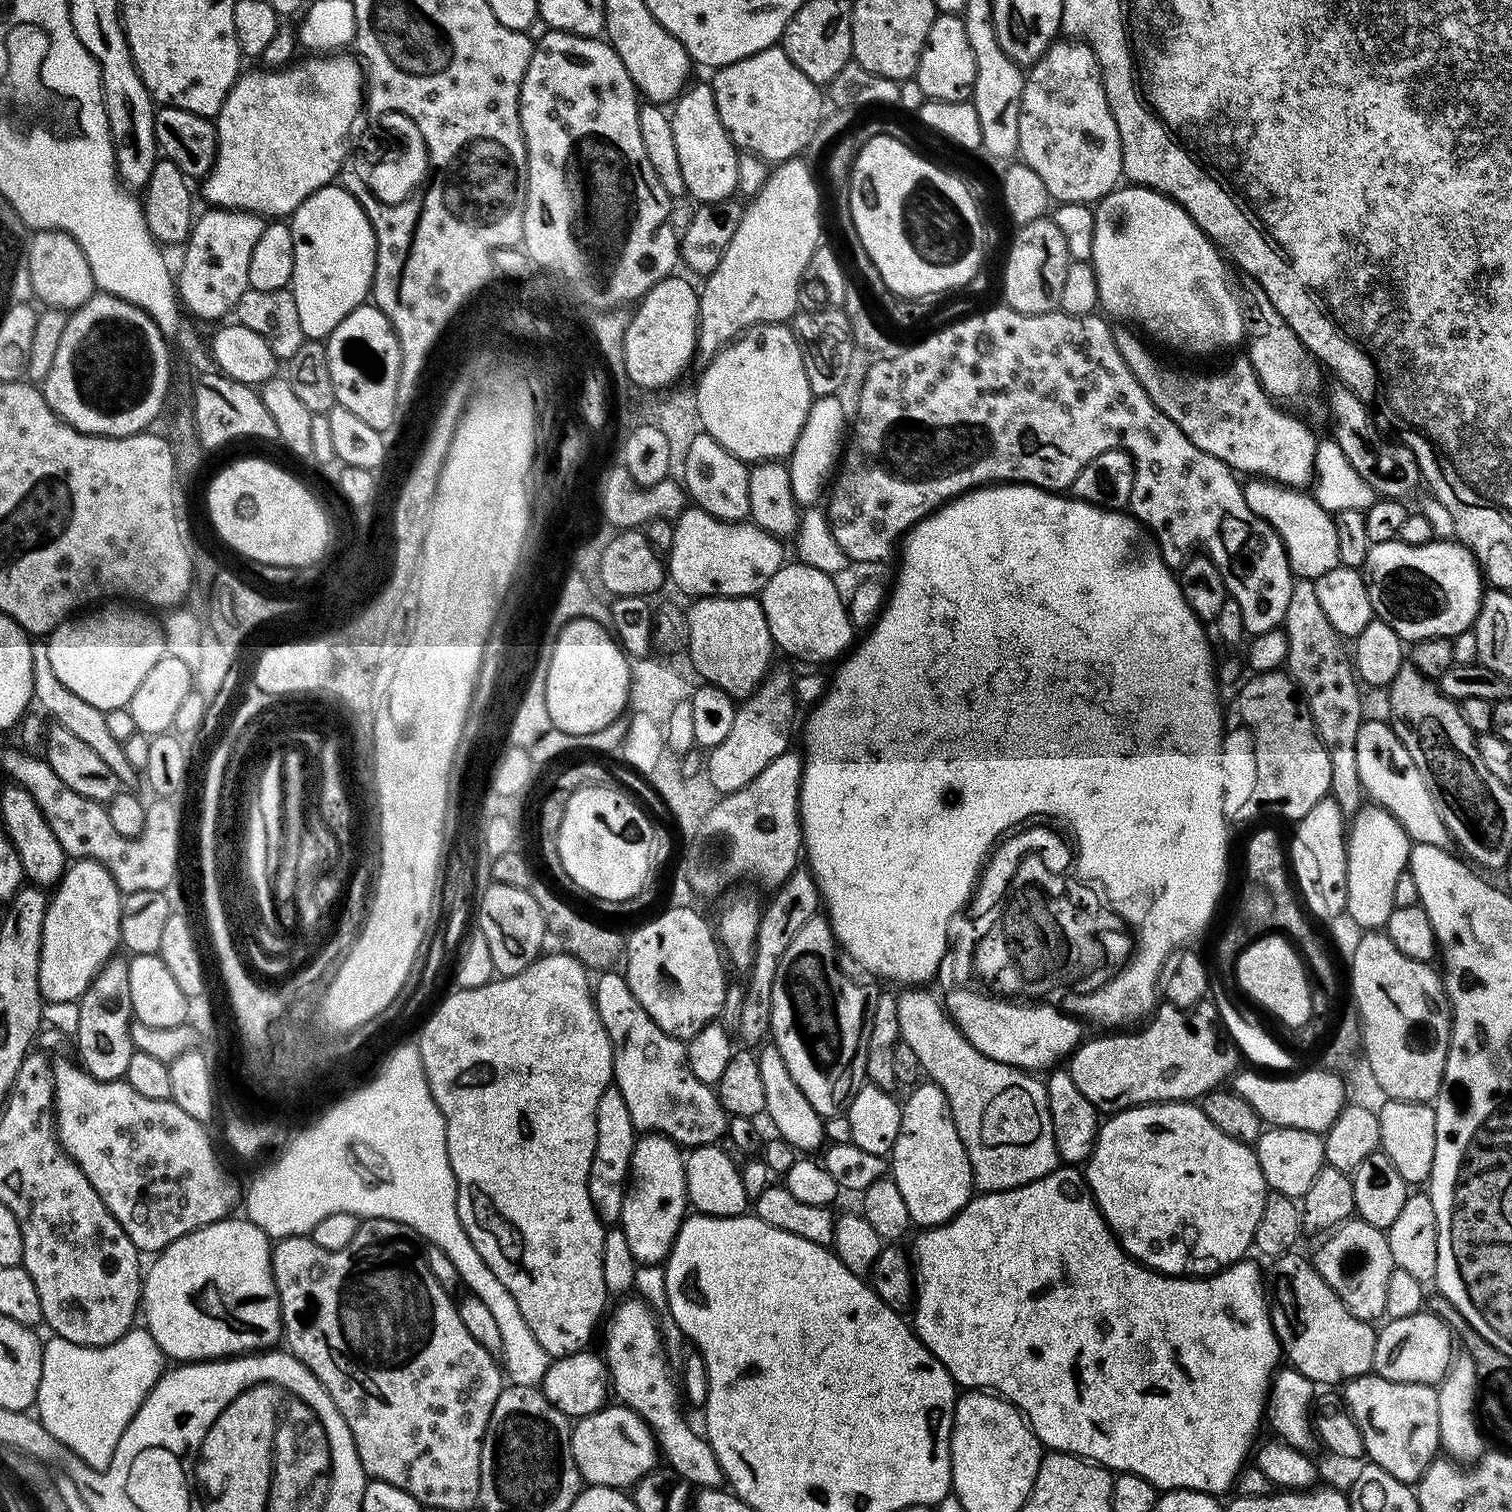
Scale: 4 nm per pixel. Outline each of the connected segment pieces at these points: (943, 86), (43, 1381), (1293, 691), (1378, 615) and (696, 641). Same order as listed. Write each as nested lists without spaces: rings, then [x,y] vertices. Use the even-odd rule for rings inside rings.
[[[938,14],[930,26],[930,34],[926,34],[926,42],[920,51],[915,80],[927,99],[958,102],[971,97],[975,77],[974,50],[970,50],[970,42],[966,39],[963,15]]]
[[[134,1326],[128,1332],[114,1343],[108,1344],[106,1347],[84,1347],[81,1344],[70,1342],[68,1339],[62,1339],[60,1336],[53,1335],[51,1339],[43,1343],[42,1358],[42,1376],[39,1378],[38,1394],[36,1395],[36,1403],[34,1405],[37,1419],[43,1422],[46,1430],[59,1441],[69,1452],[75,1453],[77,1459],[86,1464],[88,1467],[96,1471],[104,1471],[108,1468],[113,1460],[114,1450],[117,1449],[118,1442],[121,1441],[122,1434],[125,1433],[126,1426],[130,1424],[136,1416],[138,1410],[145,1402],[145,1398],[152,1392],[154,1386],[160,1381],[166,1370],[166,1357],[161,1348],[154,1342],[153,1336],[147,1327]]]
[[[1284,670],[1249,675],[1236,694],[1240,697],[1240,704],[1234,709],[1235,715],[1252,724],[1256,737],[1254,785],[1257,806],[1264,812],[1273,812],[1276,816],[1298,822],[1330,793],[1330,758],[1312,725],[1312,715],[1302,703],[1296,683]]]
[[[1433,539],[1428,544],[1408,544],[1405,540],[1391,540],[1390,542],[1378,542],[1368,549],[1366,562],[1362,569],[1366,590],[1370,594],[1370,606],[1372,607],[1375,619],[1385,620],[1391,628],[1400,635],[1400,639],[1405,642],[1415,642],[1417,640],[1433,640],[1435,636],[1447,636],[1455,638],[1458,634],[1469,631],[1475,625],[1476,615],[1480,612],[1480,601],[1483,600],[1486,591],[1486,581],[1482,575],[1482,569],[1472,554],[1471,548],[1465,548],[1463,544],[1455,539],[1438,540]]]
[[[702,596],[693,599],[691,604],[692,609],[688,608],[686,612],[689,626],[686,654],[694,662],[697,677],[726,690],[734,698],[748,696],[773,667],[774,643],[759,599],[756,596]]]

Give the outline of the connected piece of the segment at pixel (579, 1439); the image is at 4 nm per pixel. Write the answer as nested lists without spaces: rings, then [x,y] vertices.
[[[608,1404],[592,1415],[578,1418],[571,1434],[571,1454],[587,1485],[621,1490],[634,1487],[660,1460],[659,1444],[648,1424],[621,1404]]]

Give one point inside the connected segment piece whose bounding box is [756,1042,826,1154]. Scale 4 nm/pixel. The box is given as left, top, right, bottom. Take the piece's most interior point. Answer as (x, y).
(796, 1122)

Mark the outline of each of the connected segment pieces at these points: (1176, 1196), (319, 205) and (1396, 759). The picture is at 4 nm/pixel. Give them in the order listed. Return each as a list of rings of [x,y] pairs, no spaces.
[[[1172,1100],[1169,1104],[1140,1104],[1137,1108],[1123,1108],[1121,1112],[1113,1112],[1101,1123],[1100,1131],[1096,1133],[1096,1144],[1086,1161],[1086,1179],[1088,1191],[1096,1199],[1100,1207],[1100,1213],[1104,1215],[1104,1221],[1111,1228],[1120,1247],[1132,1257],[1140,1261],[1145,1268],[1165,1276],[1186,1276],[1199,1278],[1213,1272],[1219,1272],[1221,1268],[1227,1268],[1229,1264],[1236,1264],[1249,1255],[1253,1247],[1252,1239],[1254,1230],[1258,1226],[1258,1218],[1262,1218],[1262,1206],[1266,1206],[1266,1198],[1269,1194],[1268,1183],[1262,1174],[1262,1166],[1258,1166],[1258,1158],[1255,1151],[1241,1140],[1230,1138],[1206,1118],[1203,1107],[1196,1102],[1181,1102]]]
[[[343,186],[319,188],[310,194],[310,198],[306,198],[292,213],[290,227],[294,238],[294,274],[290,291],[298,305],[298,322],[302,325],[305,338],[324,340],[335,330],[338,322],[365,303],[373,291],[372,276],[376,273],[375,231],[363,206]]]
[[[1365,719],[1358,730],[1358,778],[1364,787],[1365,797],[1371,803],[1385,808],[1404,827],[1413,844],[1448,848],[1453,843],[1453,839],[1448,832],[1446,822],[1442,822],[1442,814],[1438,811],[1438,802],[1434,802],[1434,794],[1430,794],[1430,786],[1426,786],[1418,766],[1414,766],[1414,758],[1410,758],[1410,750],[1402,746],[1402,738],[1394,734],[1391,724],[1383,719],[1380,720]]]

